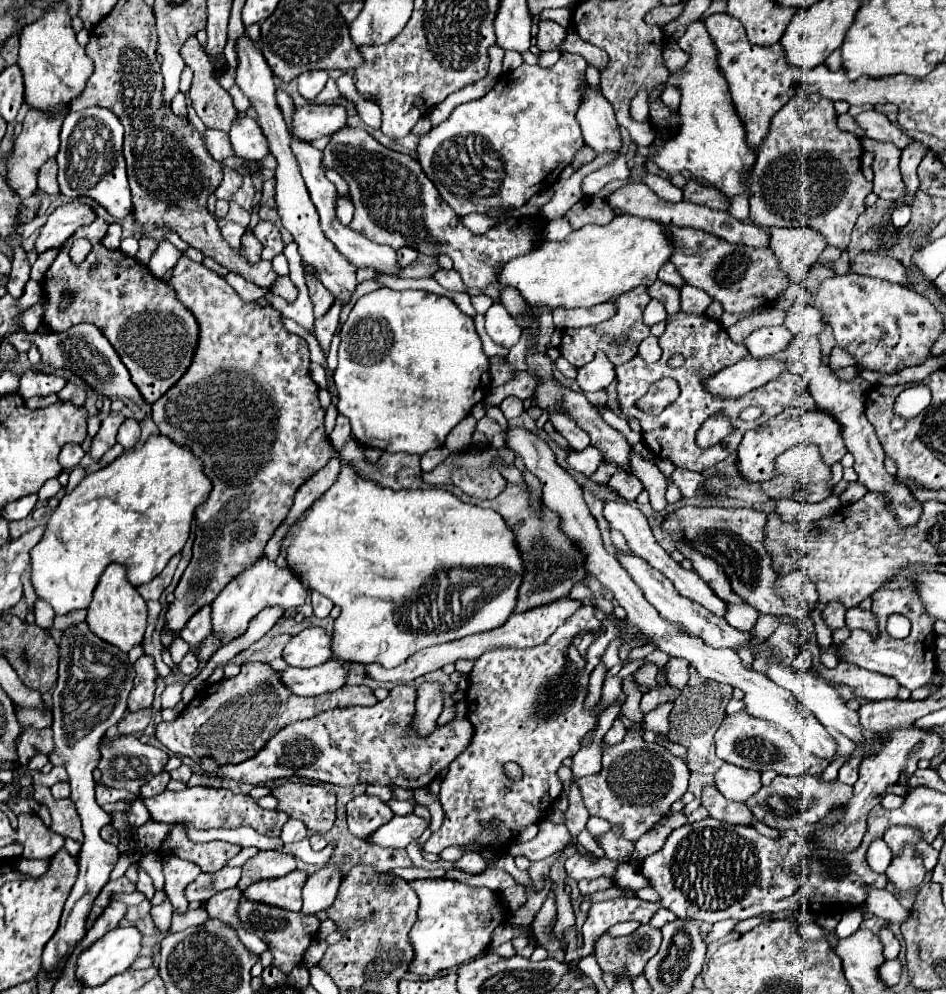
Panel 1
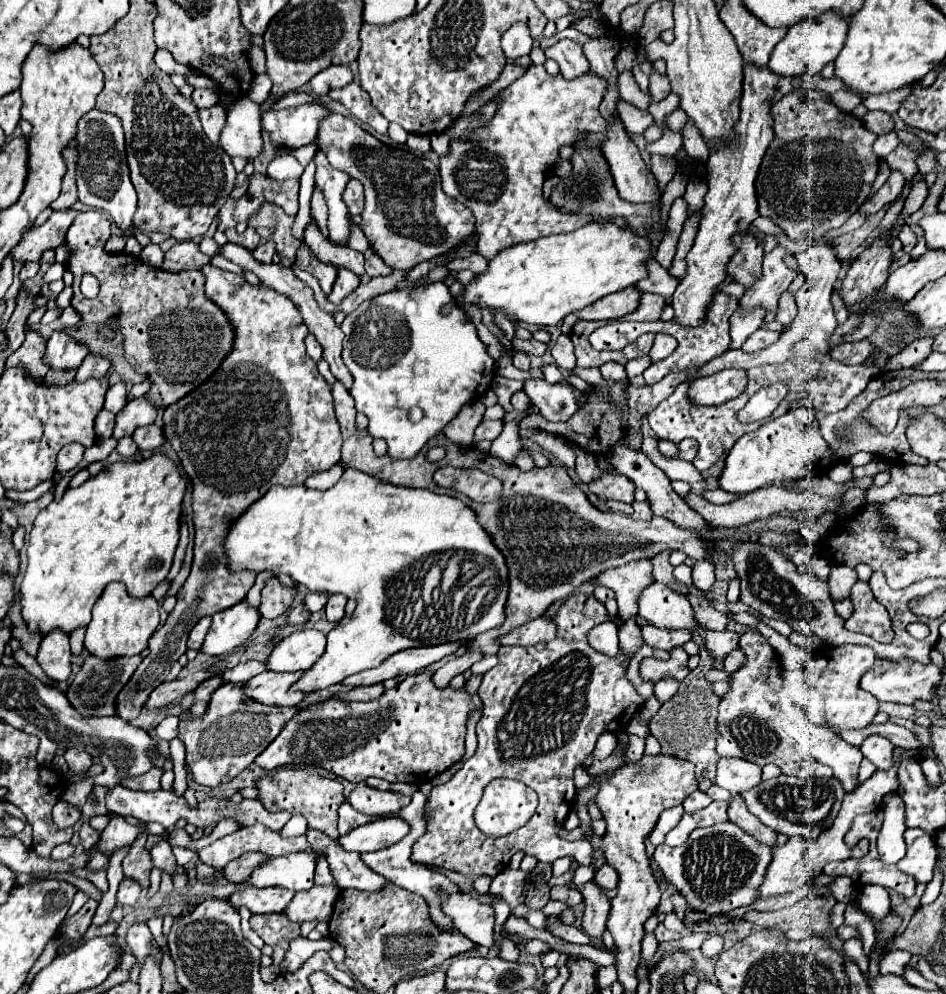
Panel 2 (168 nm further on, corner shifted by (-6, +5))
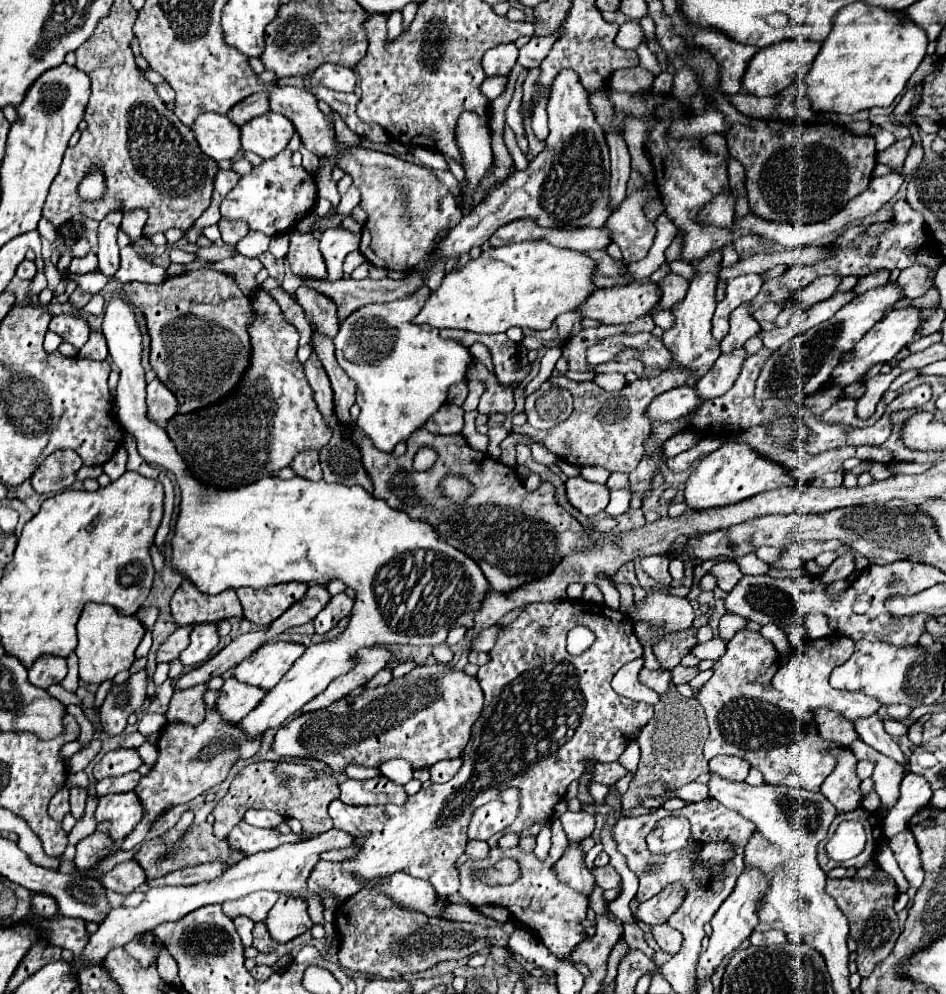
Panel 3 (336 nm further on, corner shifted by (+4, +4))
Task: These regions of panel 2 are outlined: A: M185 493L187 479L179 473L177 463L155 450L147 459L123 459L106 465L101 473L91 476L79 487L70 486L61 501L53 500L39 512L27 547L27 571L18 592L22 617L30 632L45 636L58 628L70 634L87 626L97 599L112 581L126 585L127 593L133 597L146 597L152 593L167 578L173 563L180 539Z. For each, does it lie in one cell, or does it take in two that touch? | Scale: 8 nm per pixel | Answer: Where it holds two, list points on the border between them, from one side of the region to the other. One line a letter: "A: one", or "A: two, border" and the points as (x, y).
A: one

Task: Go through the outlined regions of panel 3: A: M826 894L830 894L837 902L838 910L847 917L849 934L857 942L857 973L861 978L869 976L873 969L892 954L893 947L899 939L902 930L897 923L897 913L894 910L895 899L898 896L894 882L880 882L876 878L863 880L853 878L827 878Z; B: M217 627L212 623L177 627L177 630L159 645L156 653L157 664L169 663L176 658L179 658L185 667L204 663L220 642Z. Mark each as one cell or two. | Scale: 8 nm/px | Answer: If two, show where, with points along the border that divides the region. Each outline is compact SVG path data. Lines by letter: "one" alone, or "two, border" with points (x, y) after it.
A: one
B: two, border (192, 625), (189, 630), (188, 643), (177, 655), (178, 657)

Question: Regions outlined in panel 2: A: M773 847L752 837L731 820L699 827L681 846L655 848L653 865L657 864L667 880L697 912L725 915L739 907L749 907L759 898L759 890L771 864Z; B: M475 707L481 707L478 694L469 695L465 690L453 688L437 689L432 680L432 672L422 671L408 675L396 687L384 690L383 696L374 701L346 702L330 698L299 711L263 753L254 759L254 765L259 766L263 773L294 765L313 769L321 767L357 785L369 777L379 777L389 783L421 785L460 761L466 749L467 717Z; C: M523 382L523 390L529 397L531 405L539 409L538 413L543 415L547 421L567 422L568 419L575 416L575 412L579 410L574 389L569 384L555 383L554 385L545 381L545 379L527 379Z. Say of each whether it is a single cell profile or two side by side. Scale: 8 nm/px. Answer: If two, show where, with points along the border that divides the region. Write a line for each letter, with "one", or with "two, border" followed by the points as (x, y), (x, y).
A: one
B: one
C: one

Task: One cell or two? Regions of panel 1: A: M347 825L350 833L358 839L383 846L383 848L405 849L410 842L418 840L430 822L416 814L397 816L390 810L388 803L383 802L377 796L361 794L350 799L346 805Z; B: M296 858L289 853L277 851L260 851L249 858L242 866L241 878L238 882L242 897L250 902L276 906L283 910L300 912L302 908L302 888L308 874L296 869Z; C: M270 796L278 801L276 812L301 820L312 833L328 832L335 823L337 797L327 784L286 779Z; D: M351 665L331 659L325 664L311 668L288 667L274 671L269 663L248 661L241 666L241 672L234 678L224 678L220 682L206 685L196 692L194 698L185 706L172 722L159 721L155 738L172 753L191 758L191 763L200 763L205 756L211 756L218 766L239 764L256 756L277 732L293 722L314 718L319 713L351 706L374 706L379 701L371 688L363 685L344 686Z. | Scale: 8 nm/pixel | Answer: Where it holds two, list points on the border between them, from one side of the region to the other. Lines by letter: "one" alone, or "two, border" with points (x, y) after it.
A: two, border (396, 815), (380, 825), (366, 840)
B: two, border (295, 869), (279, 877), (254, 881), (242, 891)
C: one
D: two, border (278, 670), (277, 676), (280, 681), (290, 691), (301, 697), (327, 693), (343, 686)

